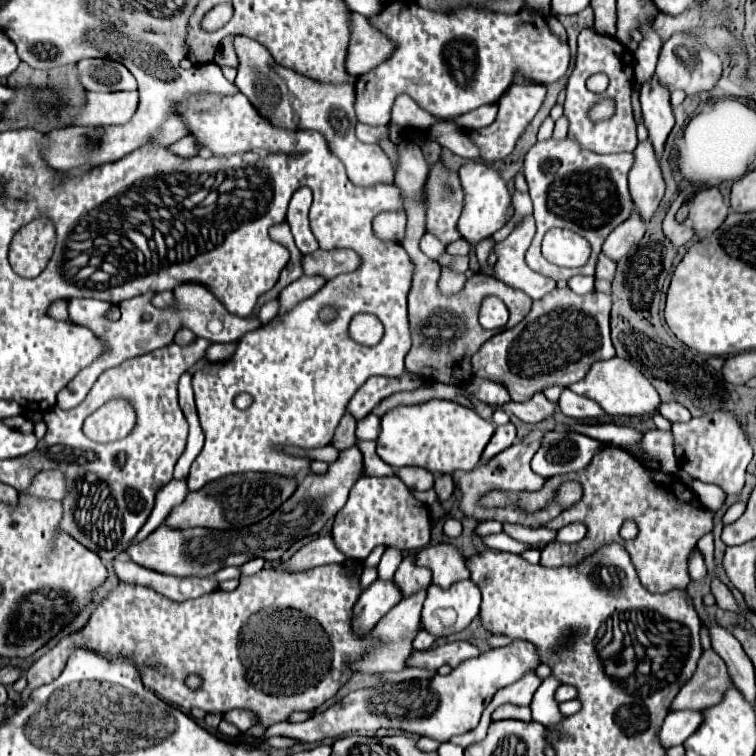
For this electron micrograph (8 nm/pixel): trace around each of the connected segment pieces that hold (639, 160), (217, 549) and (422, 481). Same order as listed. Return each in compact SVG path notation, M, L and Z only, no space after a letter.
M638 141L634 149L634 165L628 173L632 201L644 221L650 221L664 197L664 179L650 141Z
M358 447L340 451L338 459L328 465L324 475L310 473L306 475L294 495L280 507L276 513L268 515L264 521L240 529L240 531L214 531L214 529L168 529L160 525L144 541L132 543L126 553L128 557L148 569L160 573L172 573L174 577L212 577L216 571L228 565L244 565L250 559L262 557L266 561L280 559L292 543L302 537L316 535L330 517L334 517L346 503L352 485L364 475L362 453Z
M402 467L398 469L398 477L406 483L408 489L416 491L428 491L434 485L434 475L428 469L420 467Z

